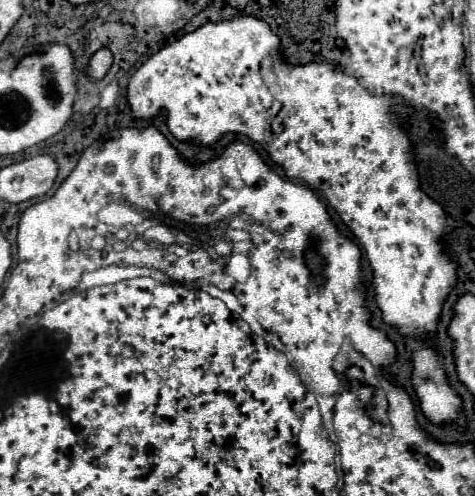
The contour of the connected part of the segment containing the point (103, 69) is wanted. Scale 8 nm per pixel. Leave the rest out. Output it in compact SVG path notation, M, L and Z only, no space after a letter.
M101 47L91 59L89 59L89 71L93 71L93 79L99 81L107 75L107 71L113 65L113 53L107 47Z

